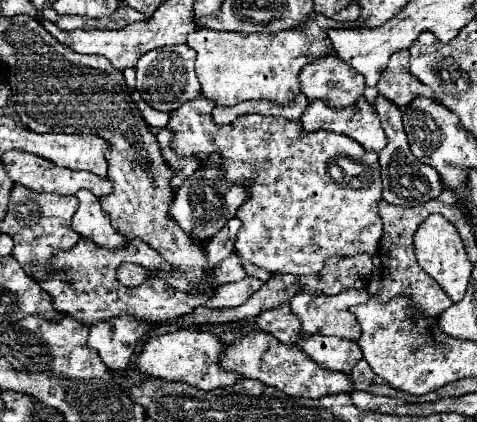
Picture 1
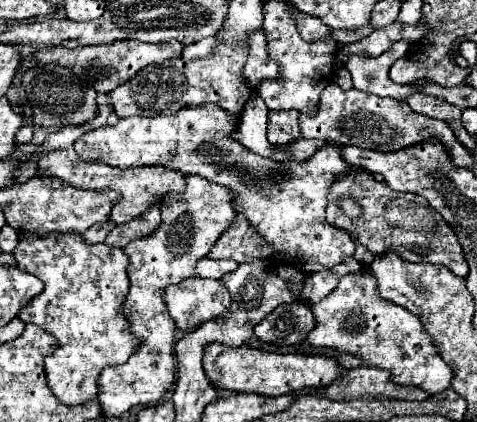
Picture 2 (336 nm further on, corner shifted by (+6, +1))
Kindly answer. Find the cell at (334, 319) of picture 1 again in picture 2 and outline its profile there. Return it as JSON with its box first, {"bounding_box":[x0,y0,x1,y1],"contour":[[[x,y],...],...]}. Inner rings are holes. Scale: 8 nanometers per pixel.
{"bounding_box":[307,266,453,394],"contour":[[[367,266],[341,278],[333,294],[313,306],[313,314],[317,318],[317,326],[307,336],[309,344],[353,354],[369,366],[389,370],[393,374],[393,382],[403,386],[419,386],[427,394],[437,394],[449,388],[453,370],[441,358],[421,320],[403,306],[383,300],[377,290],[377,280]]]}

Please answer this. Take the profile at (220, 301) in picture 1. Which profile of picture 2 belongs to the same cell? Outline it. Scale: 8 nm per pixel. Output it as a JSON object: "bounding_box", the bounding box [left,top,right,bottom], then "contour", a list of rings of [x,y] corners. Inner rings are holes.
{"bounding_box":[163,276,231,330],"contour":[[[199,276],[185,278],[179,284],[169,286],[163,300],[181,330],[195,330],[203,322],[223,314],[231,304],[231,296],[221,280]]]}

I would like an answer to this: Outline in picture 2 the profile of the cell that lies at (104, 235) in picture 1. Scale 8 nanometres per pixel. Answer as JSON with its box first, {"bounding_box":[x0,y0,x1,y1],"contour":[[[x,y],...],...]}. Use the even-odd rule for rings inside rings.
{"bounding_box":[13,234,141,406],"contour":[[[23,234],[19,236],[19,242],[13,250],[13,258],[21,270],[37,276],[45,284],[45,290],[37,298],[33,298],[33,302],[29,302],[25,310],[21,310],[19,318],[25,324],[37,324],[39,328],[43,328],[59,340],[59,348],[55,350],[55,354],[45,358],[49,388],[61,402],[69,406],[85,400],[95,400],[97,380],[103,368],[125,364],[131,354],[129,350],[137,350],[141,346],[141,338],[135,338],[129,332],[129,322],[125,320],[121,310],[125,294],[129,292],[127,258],[123,250],[105,244],[89,246],[87,242],[81,242],[79,234]]]}

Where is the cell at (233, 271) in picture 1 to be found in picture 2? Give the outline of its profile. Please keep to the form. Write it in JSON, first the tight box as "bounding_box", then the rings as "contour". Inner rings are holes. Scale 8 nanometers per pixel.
{"bounding_box":[197,258,237,278],"contour":[[[203,258],[197,262],[197,274],[201,278],[221,278],[223,274],[229,274],[233,270],[237,270],[237,262],[233,260],[211,260],[211,258]]]}

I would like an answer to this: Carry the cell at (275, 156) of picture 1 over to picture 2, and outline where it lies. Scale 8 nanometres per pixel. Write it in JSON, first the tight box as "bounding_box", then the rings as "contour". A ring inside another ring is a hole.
{"bounding_box":[75,106,355,274],"contour":[[[201,106],[201,110],[185,108],[175,116],[159,118],[133,116],[119,120],[115,126],[103,126],[85,134],[77,140],[75,150],[85,160],[103,160],[117,168],[161,164],[185,176],[197,174],[209,182],[231,188],[241,194],[235,200],[235,208],[249,218],[265,242],[279,250],[277,264],[295,266],[303,274],[331,270],[335,264],[353,256],[355,242],[351,236],[325,220],[329,186],[337,174],[351,170],[337,146],[323,146],[309,162],[273,162],[259,154],[249,154],[249,150],[229,138],[229,134],[237,130],[237,124],[239,118],[229,118],[229,114],[217,110],[217,106]],[[169,152],[175,152],[173,160],[169,160]]]}

